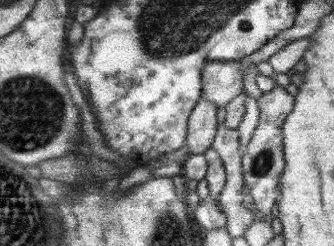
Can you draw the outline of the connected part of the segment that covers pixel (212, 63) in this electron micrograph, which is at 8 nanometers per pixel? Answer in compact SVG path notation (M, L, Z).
M209 60L201 72L202 95L215 102L217 109L226 106L244 91L244 75L239 61Z

